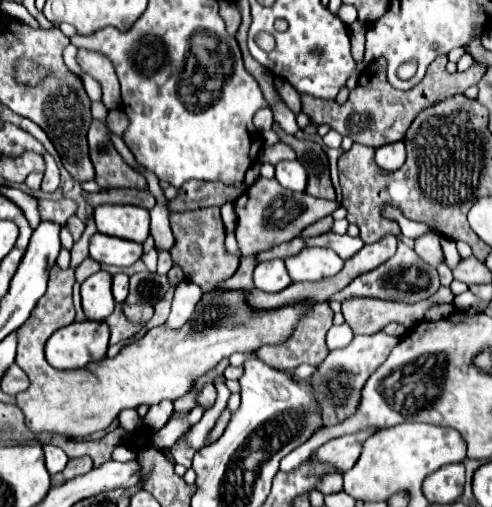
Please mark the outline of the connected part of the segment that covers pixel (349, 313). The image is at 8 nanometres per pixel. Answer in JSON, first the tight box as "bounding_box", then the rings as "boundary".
{"bounding_box":[342,286,454,334],"boundary":[[[440,286],[434,296],[415,304],[352,298],[342,302],[342,314],[354,334],[376,334],[390,322],[400,322],[406,328],[414,328],[414,324],[420,324],[426,311],[434,304],[454,304],[454,294],[450,288]]]}

